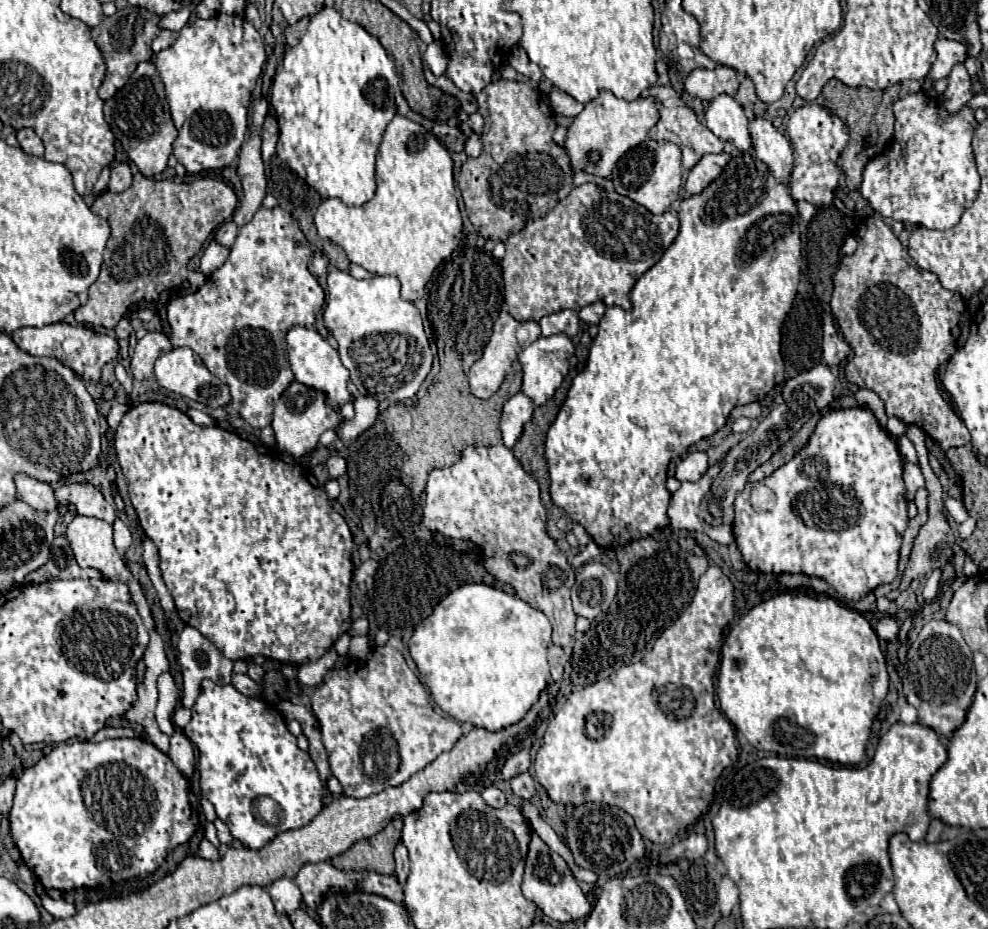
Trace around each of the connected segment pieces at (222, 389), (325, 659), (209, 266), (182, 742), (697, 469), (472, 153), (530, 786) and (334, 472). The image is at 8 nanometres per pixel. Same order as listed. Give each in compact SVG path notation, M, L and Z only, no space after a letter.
M189 347L171 349L169 353L163 353L155 361L155 379L163 389L179 393L183 397L189 397L189 399L199 401L199 403L213 407L213 409L225 407L231 401L229 387L221 379L217 379L213 373L209 373L209 369L203 365L203 361Z
M331 647L319 661L299 665L299 669L297 669L297 679L299 679L303 685L317 687L317 685L323 681L323 675L333 667L335 659L337 659L337 651Z
M211 241L211 243L209 243L209 247L205 249L203 257L200 259L199 271L206 276L211 275L219 265L223 265L223 263L225 263L227 255L229 255L229 249L227 249L227 247L219 245L217 241Z
M175 727L175 733L171 735L171 747L169 747L167 755L185 777L189 777L193 773L193 765L195 765L193 743L187 739L187 735L179 727Z
M693 451L689 453L679 465L677 465L677 473L675 477L683 483L683 481L699 481L699 477L707 471L709 463L707 463L707 453L705 451Z
M473 133L465 145L465 153L469 157L479 157L481 155L481 149L483 149L483 143L481 143L481 137L477 133Z
M521 773L521 775L513 777L509 783L511 783L513 793L521 799L531 799L535 795L535 781L529 773Z
M331 455L325 465L327 465L331 477L341 477L345 473L345 459L339 455Z

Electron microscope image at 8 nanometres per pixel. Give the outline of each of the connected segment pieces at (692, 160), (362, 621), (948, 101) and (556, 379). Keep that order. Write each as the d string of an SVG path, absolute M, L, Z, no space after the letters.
M687 105L659 109L659 121L649 131L649 139L667 139L679 145L683 153L683 169L689 171L707 153L721 153L723 141L717 139L703 123L697 121Z
M361 617L352 622L348 633L351 636L357 636L357 635L366 635L368 631L369 631L369 622L367 618Z
M955 65L951 75L949 75L949 87L943 93L943 105L947 107L947 111L951 111L951 115L959 113L961 107L967 105L967 101L971 99L971 79L969 73L965 69L965 65Z
M555 333L551 337L539 337L535 343L527 345L521 353L519 353L519 361L523 367L523 387L521 391L533 399L535 405L543 405L547 399L553 397L555 389L561 385L563 377L569 371L569 355L573 355L575 347L569 335L563 333Z

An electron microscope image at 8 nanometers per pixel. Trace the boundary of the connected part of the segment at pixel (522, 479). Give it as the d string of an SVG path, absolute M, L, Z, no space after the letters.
M505 445L493 447L467 447L461 453L461 459L443 469L433 469L425 487L425 505L423 505L423 525L429 531L439 531L453 539L469 539L477 543L485 553L485 569L499 581L509 583L517 597L529 603L531 607L543 611L553 623L553 643L567 647L573 643L575 635L575 613L571 607L569 591L575 583L575 569L567 563L567 557L559 551L555 541L545 531L545 507L539 499L537 481L523 471L519 461L513 457L513 451Z

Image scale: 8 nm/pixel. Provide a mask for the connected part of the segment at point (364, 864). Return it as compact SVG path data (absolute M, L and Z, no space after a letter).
M391 821L377 835L355 843L345 853L331 859L331 863L341 871L375 871L383 875L395 873L393 849L401 837L401 821Z

